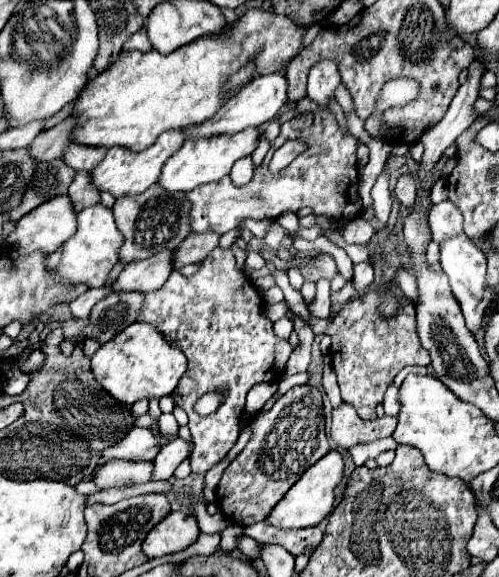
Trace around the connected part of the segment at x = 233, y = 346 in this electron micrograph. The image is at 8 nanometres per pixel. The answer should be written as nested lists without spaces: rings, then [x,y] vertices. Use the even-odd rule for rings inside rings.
[[[221,247],[213,249],[195,275],[185,277],[173,271],[159,291],[147,293],[137,321],[153,325],[187,357],[189,369],[171,395],[175,407],[183,407],[189,415],[189,429],[195,443],[189,457],[191,471],[203,475],[237,443],[239,419],[249,389],[279,377],[291,355],[291,345],[287,339],[275,337],[273,323],[263,315],[261,295],[235,267],[231,249]],[[215,389],[225,389],[223,405],[215,413],[199,417],[193,411],[195,401]]]

